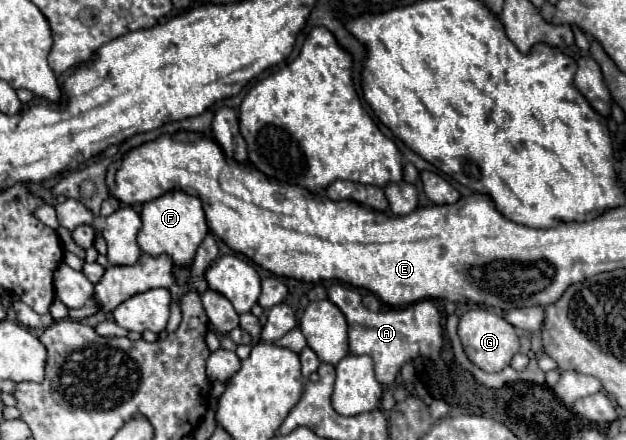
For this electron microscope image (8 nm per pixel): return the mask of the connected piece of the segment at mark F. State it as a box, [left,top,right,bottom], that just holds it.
[138,191,208,265]

